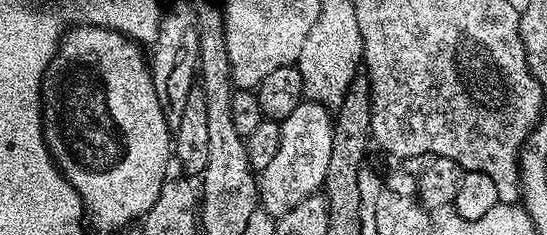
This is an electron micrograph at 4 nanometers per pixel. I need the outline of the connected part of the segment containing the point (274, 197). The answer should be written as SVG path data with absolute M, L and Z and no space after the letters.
M308 98L302 100L287 119L280 121L279 150L266 168L255 173L253 182L253 210L260 217L270 212L273 218L287 214L303 198L316 196L325 187L327 165L331 163L333 121L330 109Z

